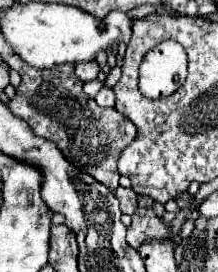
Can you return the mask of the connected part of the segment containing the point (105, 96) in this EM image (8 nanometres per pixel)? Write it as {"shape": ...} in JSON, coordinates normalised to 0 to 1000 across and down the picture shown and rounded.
{"shape":[[[468,316],[468,331],[431,353],[450,390],[523,390],[523,331],[495,316]]]}

